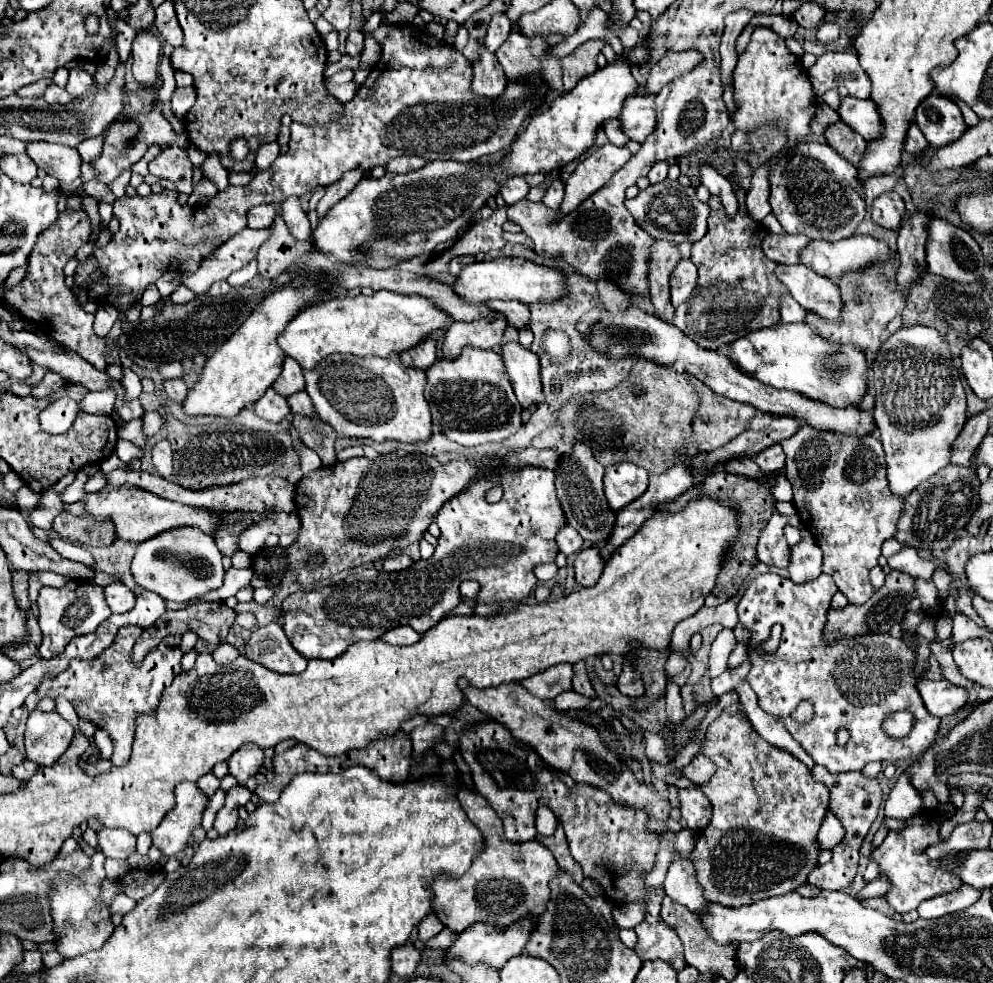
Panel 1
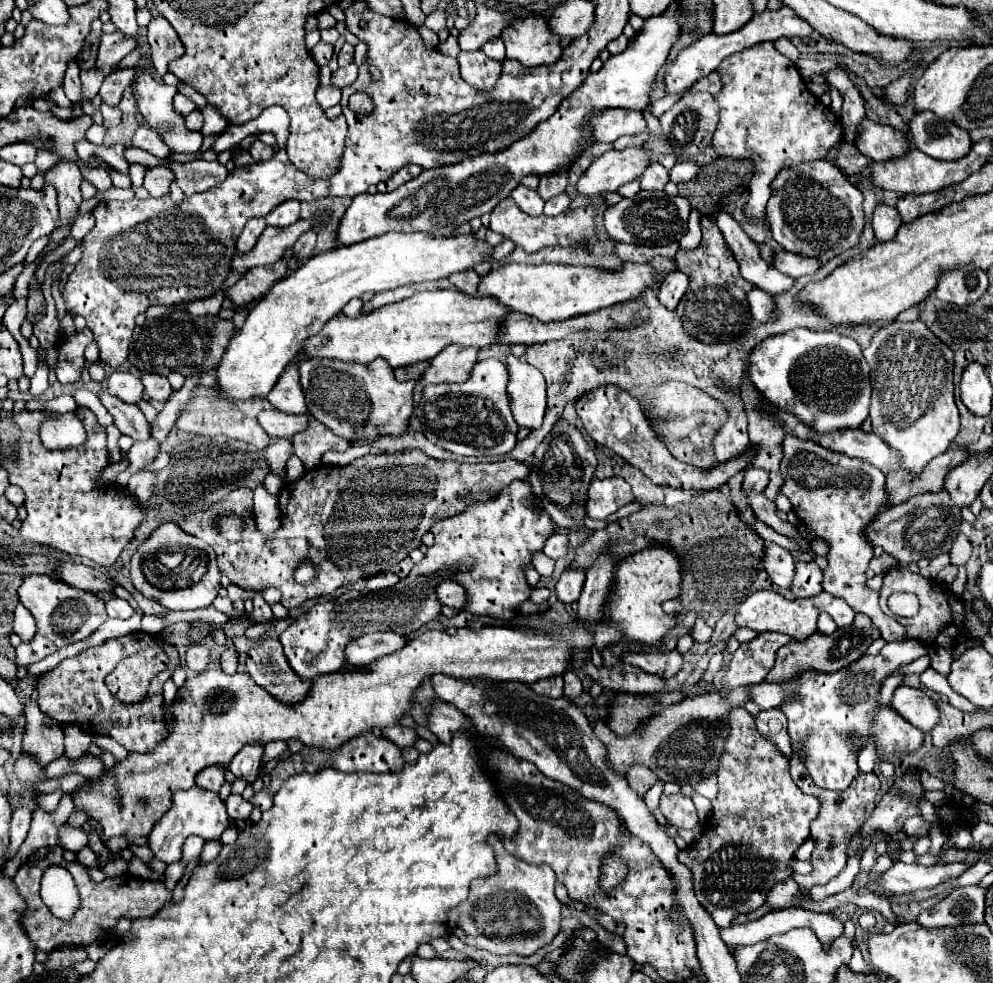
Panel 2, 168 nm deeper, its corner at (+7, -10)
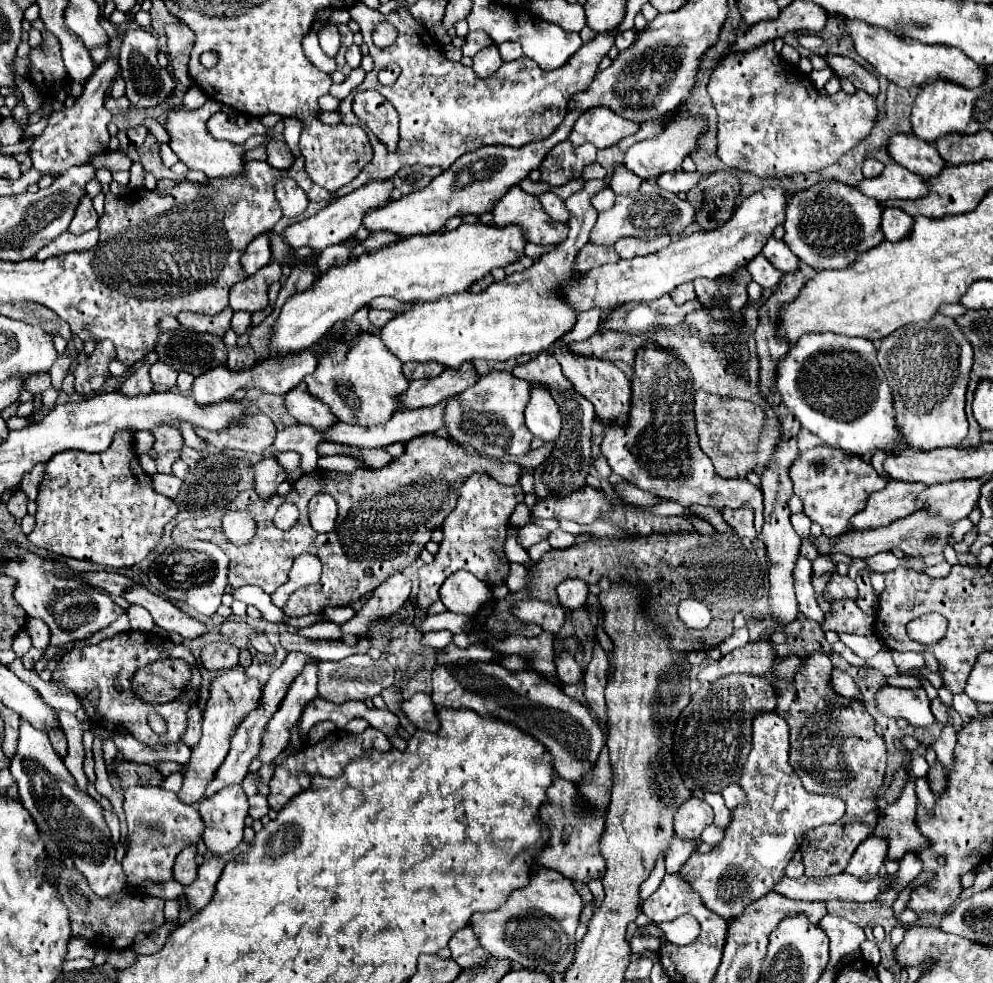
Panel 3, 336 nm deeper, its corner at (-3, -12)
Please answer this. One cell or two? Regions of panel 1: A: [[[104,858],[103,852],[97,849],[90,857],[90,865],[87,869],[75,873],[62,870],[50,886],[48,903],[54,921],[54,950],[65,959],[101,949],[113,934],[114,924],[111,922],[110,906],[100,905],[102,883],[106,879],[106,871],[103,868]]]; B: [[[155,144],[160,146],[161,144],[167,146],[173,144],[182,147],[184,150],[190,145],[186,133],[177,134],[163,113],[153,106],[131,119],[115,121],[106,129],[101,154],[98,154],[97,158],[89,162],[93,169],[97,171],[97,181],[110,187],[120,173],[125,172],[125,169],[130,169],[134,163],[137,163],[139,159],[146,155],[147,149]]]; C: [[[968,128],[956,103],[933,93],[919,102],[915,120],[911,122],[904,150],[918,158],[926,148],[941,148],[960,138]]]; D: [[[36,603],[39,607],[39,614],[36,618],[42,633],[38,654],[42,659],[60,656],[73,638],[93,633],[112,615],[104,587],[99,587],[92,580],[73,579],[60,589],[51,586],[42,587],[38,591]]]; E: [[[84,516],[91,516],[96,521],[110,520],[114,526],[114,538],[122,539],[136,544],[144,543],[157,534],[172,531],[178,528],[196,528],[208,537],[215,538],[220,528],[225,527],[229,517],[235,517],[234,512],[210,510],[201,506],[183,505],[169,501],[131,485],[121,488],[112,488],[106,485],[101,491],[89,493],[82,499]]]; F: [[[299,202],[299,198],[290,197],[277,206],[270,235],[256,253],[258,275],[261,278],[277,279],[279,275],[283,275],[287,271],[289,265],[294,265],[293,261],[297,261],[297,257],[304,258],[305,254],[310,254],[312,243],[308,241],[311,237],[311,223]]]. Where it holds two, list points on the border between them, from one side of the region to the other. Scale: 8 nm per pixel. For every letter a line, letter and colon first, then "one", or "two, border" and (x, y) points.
A: one
B: one
C: two, border (914, 121), (921, 133), (930, 145)
D: one
E: one
F: two, border (279, 206), (288, 232), (296, 239), (307, 242)

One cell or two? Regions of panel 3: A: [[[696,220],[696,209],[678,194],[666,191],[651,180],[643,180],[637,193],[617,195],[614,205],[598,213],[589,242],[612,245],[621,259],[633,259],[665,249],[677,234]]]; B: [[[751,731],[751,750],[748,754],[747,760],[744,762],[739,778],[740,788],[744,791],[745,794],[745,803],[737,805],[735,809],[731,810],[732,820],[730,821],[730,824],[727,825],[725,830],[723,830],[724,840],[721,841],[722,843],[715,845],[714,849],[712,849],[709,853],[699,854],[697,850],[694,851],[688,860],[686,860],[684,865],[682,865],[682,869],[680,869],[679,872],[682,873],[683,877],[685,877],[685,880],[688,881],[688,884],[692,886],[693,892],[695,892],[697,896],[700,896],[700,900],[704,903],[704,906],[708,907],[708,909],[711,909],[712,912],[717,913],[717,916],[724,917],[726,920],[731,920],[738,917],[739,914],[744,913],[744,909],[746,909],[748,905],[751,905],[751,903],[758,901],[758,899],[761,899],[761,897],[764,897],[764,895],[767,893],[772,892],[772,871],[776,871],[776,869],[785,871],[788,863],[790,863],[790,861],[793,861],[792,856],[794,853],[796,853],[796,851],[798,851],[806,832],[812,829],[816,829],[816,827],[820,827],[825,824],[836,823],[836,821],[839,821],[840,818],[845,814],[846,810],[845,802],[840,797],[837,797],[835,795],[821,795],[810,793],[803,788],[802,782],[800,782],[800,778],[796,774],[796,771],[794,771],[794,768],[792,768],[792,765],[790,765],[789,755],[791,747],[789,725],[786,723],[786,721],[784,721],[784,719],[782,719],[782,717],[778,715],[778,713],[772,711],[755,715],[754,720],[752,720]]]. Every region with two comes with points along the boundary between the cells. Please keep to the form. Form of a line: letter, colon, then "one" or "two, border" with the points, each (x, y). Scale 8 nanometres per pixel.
A: two, border (672, 238), (667, 234), (660, 234), (651, 239), (625, 236), (619, 238), (612, 245)
B: one

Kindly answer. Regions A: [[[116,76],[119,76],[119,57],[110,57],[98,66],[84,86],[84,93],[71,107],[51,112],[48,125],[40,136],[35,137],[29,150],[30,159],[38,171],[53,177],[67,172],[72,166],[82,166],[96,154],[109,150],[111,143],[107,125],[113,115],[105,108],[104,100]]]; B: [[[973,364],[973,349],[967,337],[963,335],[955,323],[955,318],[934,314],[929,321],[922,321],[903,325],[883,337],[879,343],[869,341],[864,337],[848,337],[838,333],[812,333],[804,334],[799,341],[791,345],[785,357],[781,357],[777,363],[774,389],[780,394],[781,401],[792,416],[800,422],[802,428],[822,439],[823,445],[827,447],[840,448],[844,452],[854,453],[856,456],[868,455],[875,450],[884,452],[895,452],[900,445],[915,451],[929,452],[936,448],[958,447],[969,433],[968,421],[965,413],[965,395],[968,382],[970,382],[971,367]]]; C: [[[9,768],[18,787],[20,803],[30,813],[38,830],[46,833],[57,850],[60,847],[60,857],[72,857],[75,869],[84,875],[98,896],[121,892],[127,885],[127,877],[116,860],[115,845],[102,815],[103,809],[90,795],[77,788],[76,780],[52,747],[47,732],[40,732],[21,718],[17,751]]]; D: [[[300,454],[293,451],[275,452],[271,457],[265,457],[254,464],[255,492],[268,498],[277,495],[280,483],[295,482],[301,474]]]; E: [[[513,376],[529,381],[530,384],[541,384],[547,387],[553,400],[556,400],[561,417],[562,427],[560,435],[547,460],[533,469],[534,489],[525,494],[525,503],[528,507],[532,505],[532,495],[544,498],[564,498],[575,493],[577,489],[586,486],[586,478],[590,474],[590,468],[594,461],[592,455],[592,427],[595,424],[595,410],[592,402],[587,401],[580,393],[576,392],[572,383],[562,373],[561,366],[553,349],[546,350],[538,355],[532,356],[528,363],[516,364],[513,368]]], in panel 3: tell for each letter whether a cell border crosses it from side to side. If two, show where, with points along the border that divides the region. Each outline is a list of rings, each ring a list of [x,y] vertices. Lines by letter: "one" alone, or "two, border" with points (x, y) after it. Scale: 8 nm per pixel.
A: one
B: two, border (877, 343), (876, 359), (883, 370), (891, 393), (894, 423), (902, 438), (902, 444)
C: one
D: two, border (273, 455), (283, 469), (288, 481)
E: one

